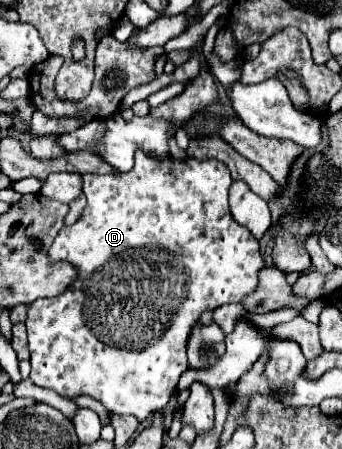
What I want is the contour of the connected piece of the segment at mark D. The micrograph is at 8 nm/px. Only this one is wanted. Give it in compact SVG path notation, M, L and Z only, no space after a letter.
M143 150L135 152L135 166L131 172L111 172L111 174L83 174L83 194L87 196L87 204L73 226L63 226L53 240L49 252L49 262L69 262L77 270L77 278L67 286L67 290L55 298L39 298L27 310L27 336L29 336L29 352L31 352L31 380L41 388L51 388L63 398L75 398L79 394L87 394L95 400L101 400L109 412L113 414L133 414L139 422L143 422L149 414L161 410L175 390L179 376L187 370L187 340L193 324L201 318L205 310L217 310L223 304L241 302L247 294L257 288L257 274L265 268L265 262L259 254L259 242L239 226L227 204L227 192L231 186L229 168L217 160L195 160L195 158L173 158L173 156L149 156Z

